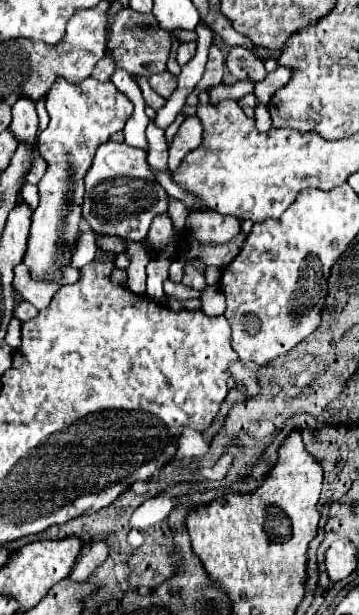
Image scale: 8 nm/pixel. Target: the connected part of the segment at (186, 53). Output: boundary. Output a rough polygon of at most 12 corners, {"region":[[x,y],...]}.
{"region":[[182,43],[178,63],[186,65],[196,55],[196,43]]}

